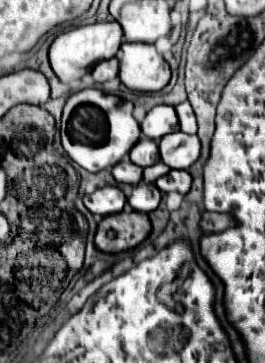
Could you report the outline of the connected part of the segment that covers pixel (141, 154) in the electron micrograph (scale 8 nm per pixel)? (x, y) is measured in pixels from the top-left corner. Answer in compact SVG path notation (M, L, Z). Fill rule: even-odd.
M140 137L138 143L130 149L130 159L132 159L132 163L136 163L140 167L150 167L150 165L158 163L160 161L158 143L154 139Z

